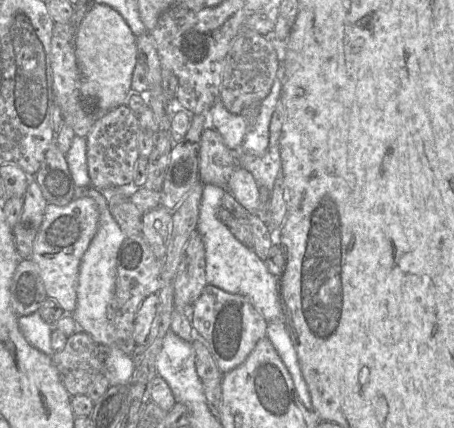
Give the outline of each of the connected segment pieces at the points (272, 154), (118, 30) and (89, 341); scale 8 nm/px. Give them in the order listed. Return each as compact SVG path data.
M268 147L262 156L238 150L237 163L252 174L258 187L266 187L272 191L275 180L281 172L280 148Z
M105 4L90 7L77 25L75 34L79 88L85 101L107 112L124 104L132 92L132 75L137 63L137 38L124 18L112 7Z
M78 330L68 337L62 351L54 353L53 363L71 397L86 394L93 379L104 373L105 364L98 357L98 345L90 335Z

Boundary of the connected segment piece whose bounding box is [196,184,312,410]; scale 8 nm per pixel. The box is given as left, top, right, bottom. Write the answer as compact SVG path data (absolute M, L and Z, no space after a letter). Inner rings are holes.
M213 184L203 185L196 230L205 246L207 283L226 292L241 294L248 298L259 314L267 321L266 336L290 373L301 403L306 409L312 410L311 396L301 372L297 353L284 324L284 308L280 298L278 278L271 274L264 261L251 248L238 241L228 226L217 217L217 210L222 205L222 197L226 190Z

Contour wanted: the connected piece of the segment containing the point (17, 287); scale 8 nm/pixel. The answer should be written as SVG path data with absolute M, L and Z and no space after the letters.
M20 260L10 288L10 301L18 317L27 316L40 310L48 298L40 274L33 260Z

